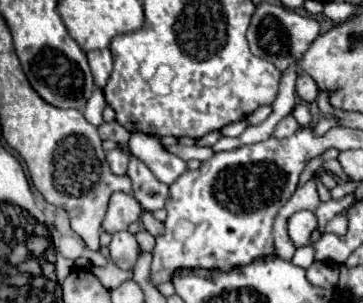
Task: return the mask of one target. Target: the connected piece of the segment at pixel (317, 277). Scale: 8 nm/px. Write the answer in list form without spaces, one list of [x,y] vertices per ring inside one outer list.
[[[314,261],[308,271],[308,281],[314,285],[314,287],[336,287],[338,283],[338,267],[336,265],[326,265],[326,263],[320,263],[320,261]]]

